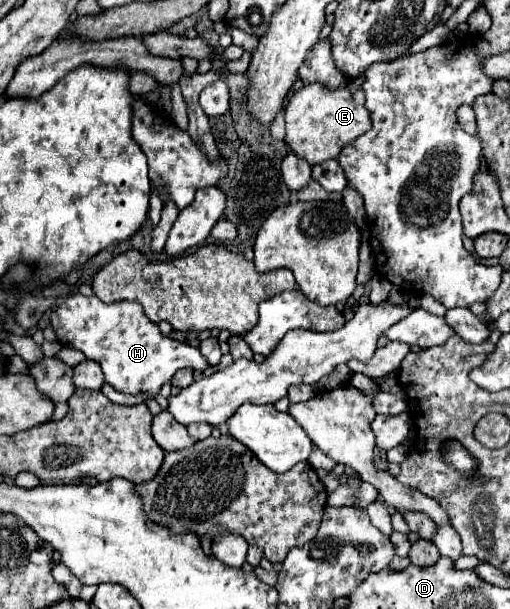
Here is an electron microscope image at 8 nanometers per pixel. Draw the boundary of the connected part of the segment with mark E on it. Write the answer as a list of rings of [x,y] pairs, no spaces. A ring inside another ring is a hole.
[[[316,83],[294,91],[294,95],[288,99],[284,107],[284,119],[286,119],[284,141],[298,157],[306,159],[310,165],[328,159],[338,159],[340,149],[348,141],[354,141],[356,137],[372,129],[370,111],[364,105],[364,93],[360,93],[360,89],[354,95],[348,89],[328,91]]]

